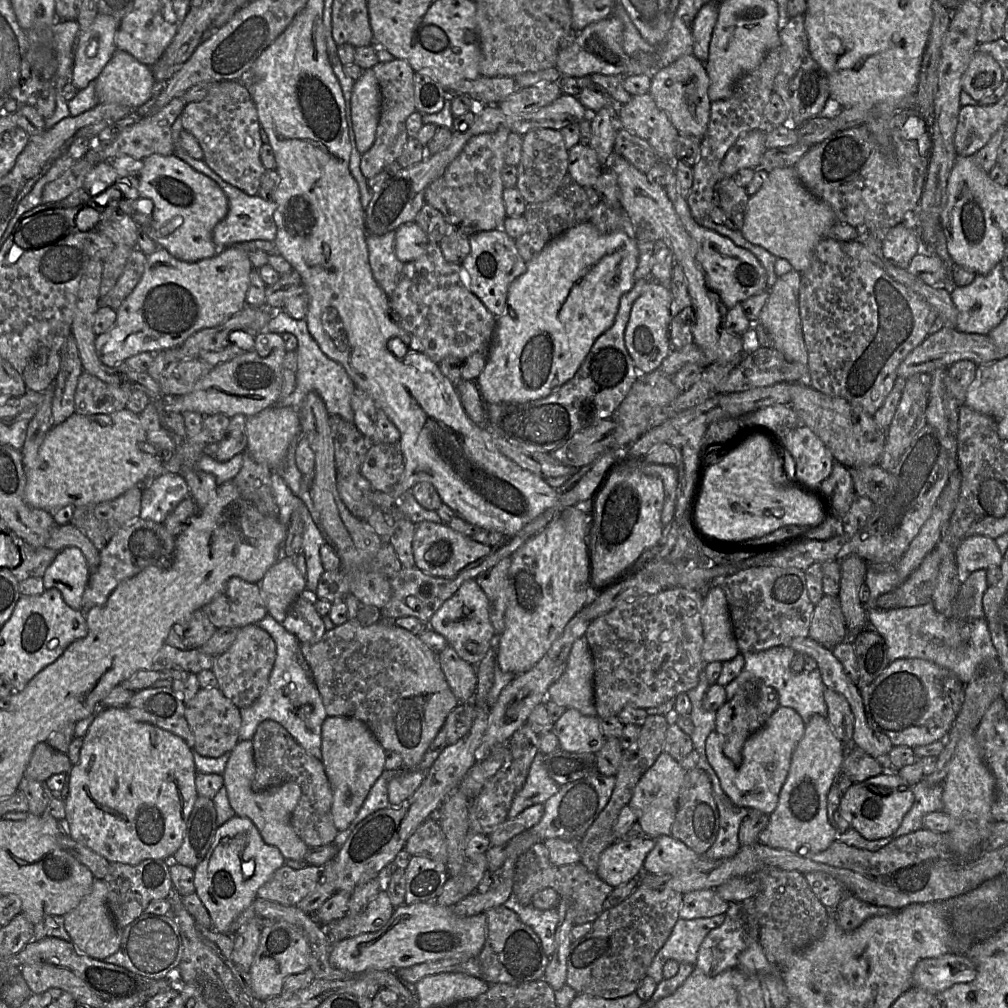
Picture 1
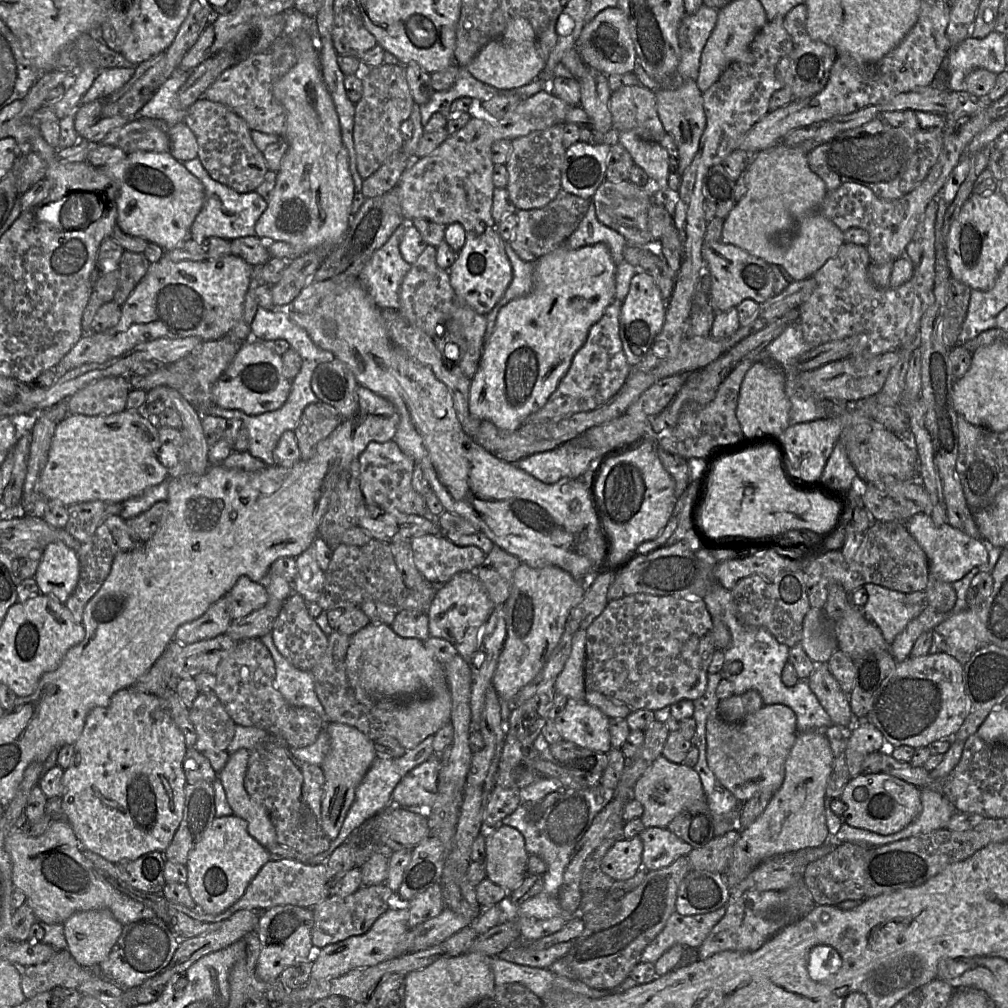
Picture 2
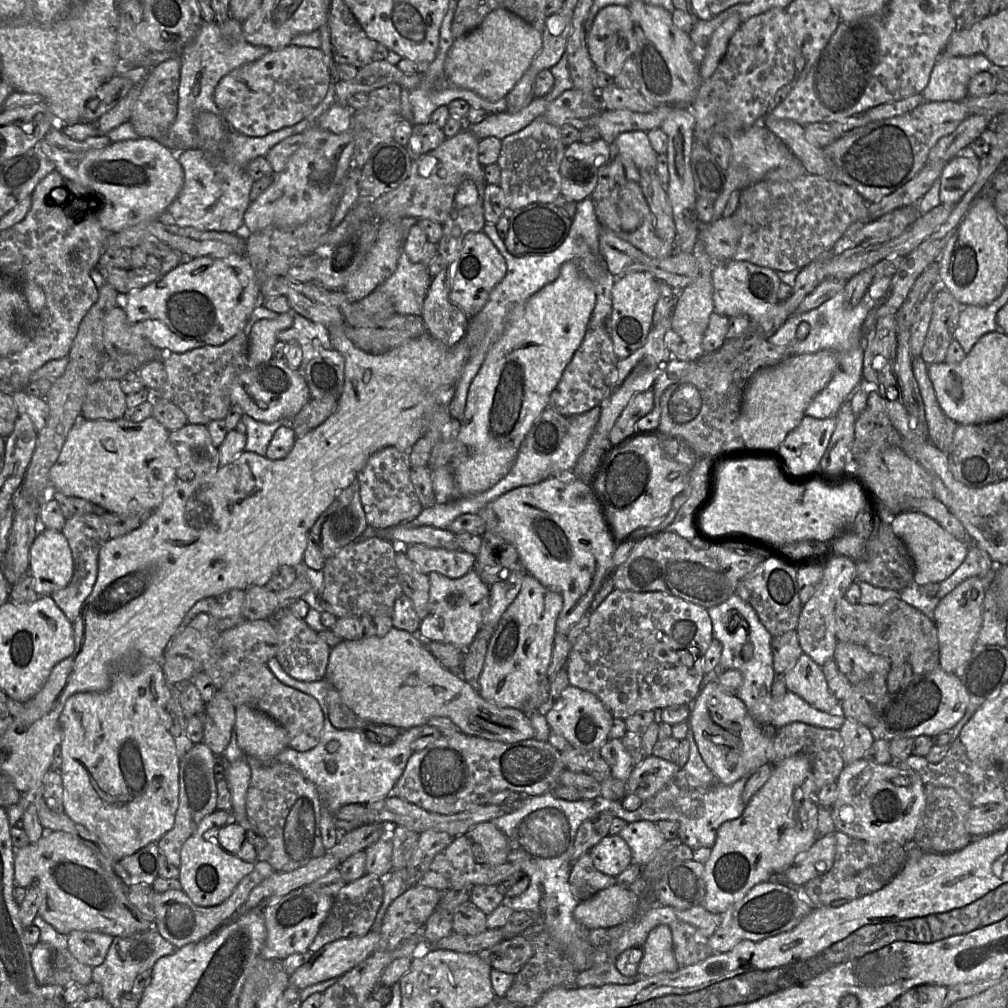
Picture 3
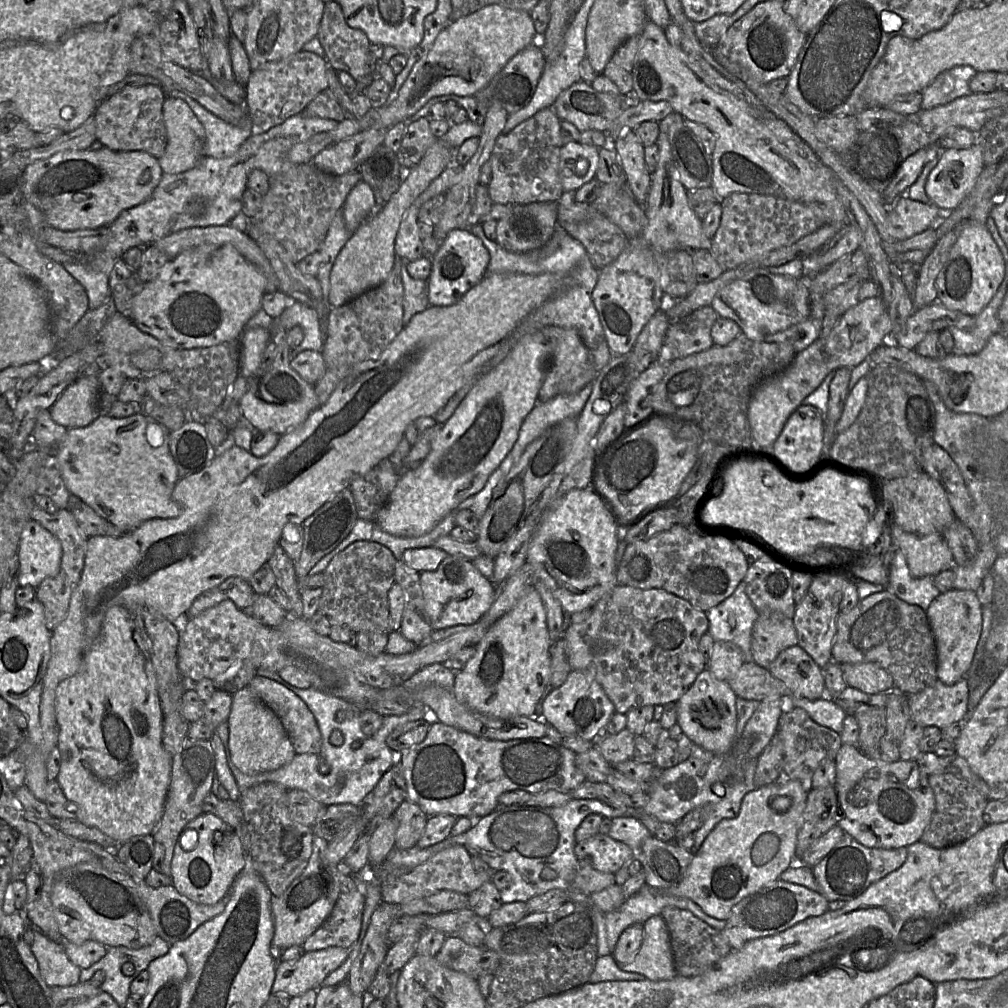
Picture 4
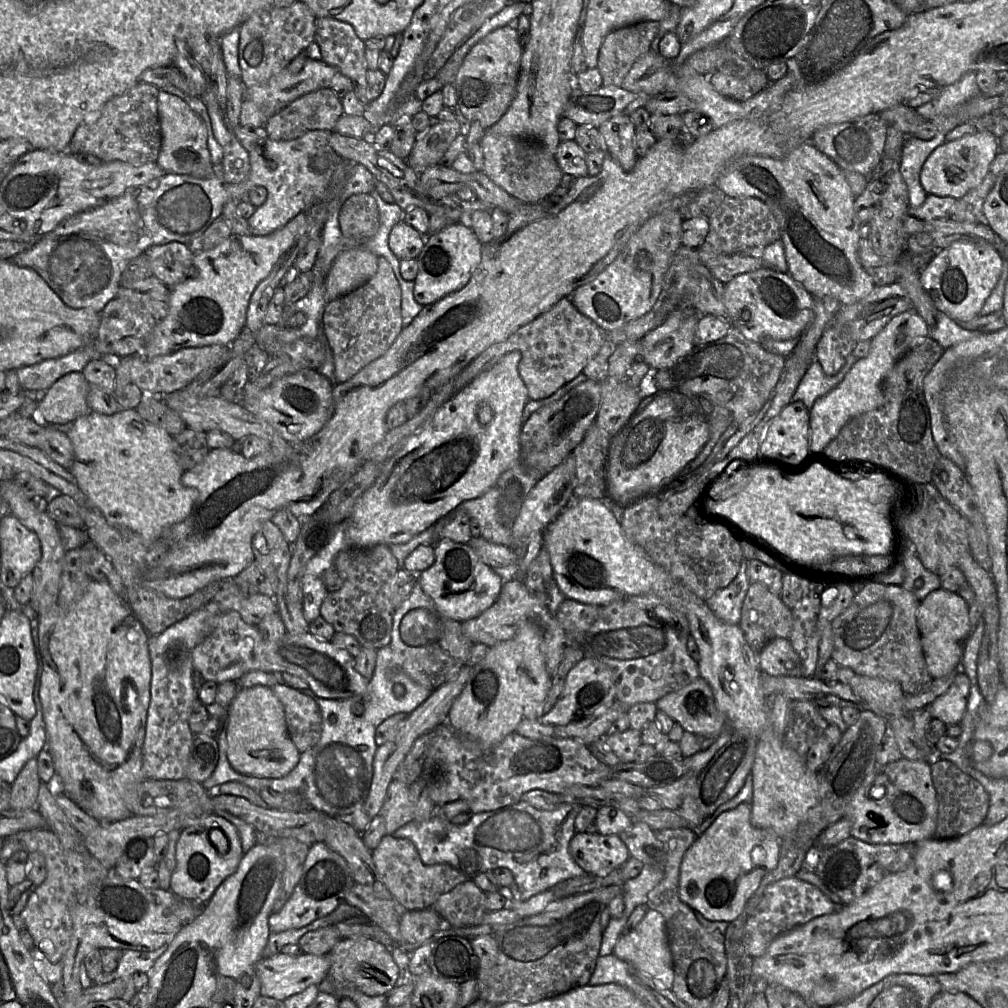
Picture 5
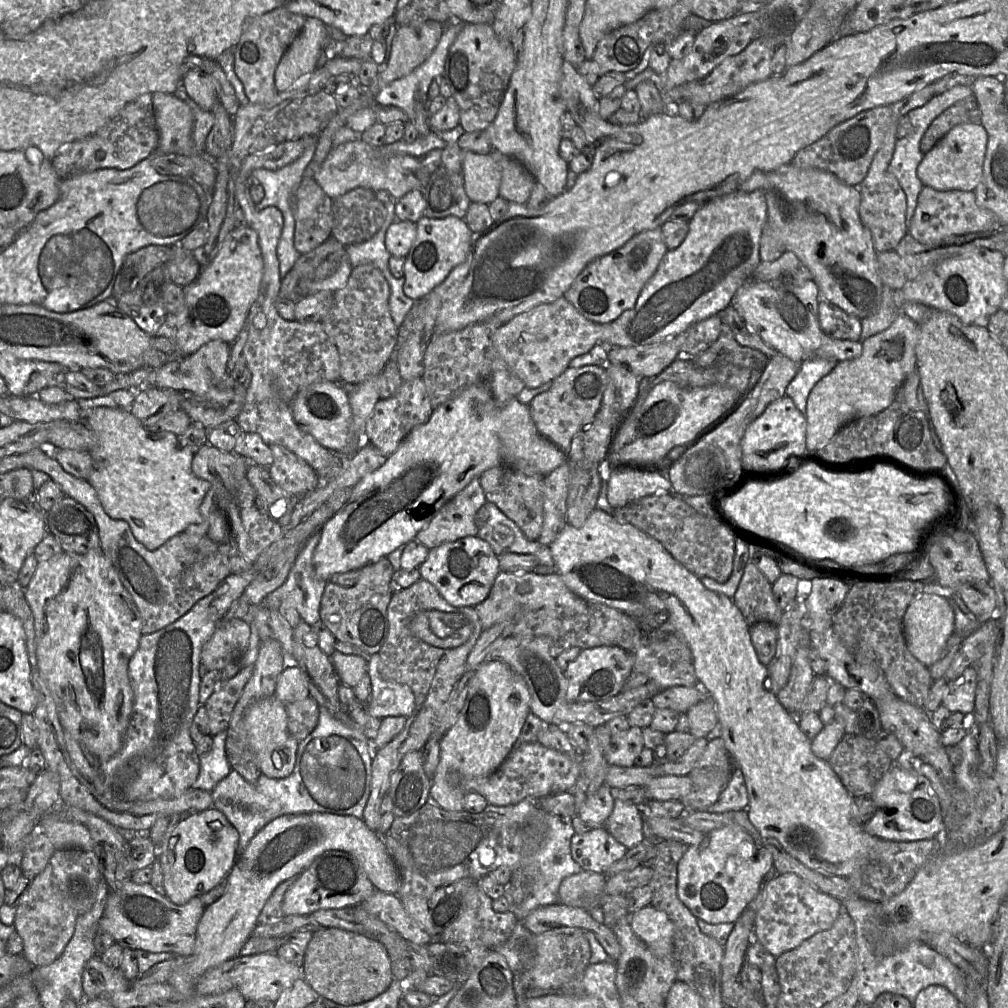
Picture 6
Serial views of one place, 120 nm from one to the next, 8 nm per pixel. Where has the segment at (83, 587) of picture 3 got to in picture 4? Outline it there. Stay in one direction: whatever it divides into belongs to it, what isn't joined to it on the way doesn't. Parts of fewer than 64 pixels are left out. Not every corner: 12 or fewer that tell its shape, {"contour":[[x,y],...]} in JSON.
{"contour":[[28,499],[30,520],[62,546],[58,574],[35,589],[52,630],[67,616],[89,537],[68,509],[49,514]]}

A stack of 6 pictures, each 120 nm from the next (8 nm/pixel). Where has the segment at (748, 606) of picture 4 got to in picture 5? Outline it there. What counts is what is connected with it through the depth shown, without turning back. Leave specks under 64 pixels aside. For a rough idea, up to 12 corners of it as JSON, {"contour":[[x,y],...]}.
{"contour":[[743,558],[735,579],[706,602],[727,624],[739,624],[750,581]]}

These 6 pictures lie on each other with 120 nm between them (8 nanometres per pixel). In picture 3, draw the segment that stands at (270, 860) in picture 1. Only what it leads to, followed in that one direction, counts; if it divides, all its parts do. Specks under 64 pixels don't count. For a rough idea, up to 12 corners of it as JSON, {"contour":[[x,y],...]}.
{"contour":[[216,809],[182,846],[178,880],[197,906],[231,896],[255,867],[222,847]]}

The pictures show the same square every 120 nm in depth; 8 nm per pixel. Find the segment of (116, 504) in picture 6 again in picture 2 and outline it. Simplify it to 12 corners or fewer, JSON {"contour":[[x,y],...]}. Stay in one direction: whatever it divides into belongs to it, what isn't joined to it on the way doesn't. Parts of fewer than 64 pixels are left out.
{"contour":[[143,412],[68,414],[46,501],[122,504],[169,477]]}

